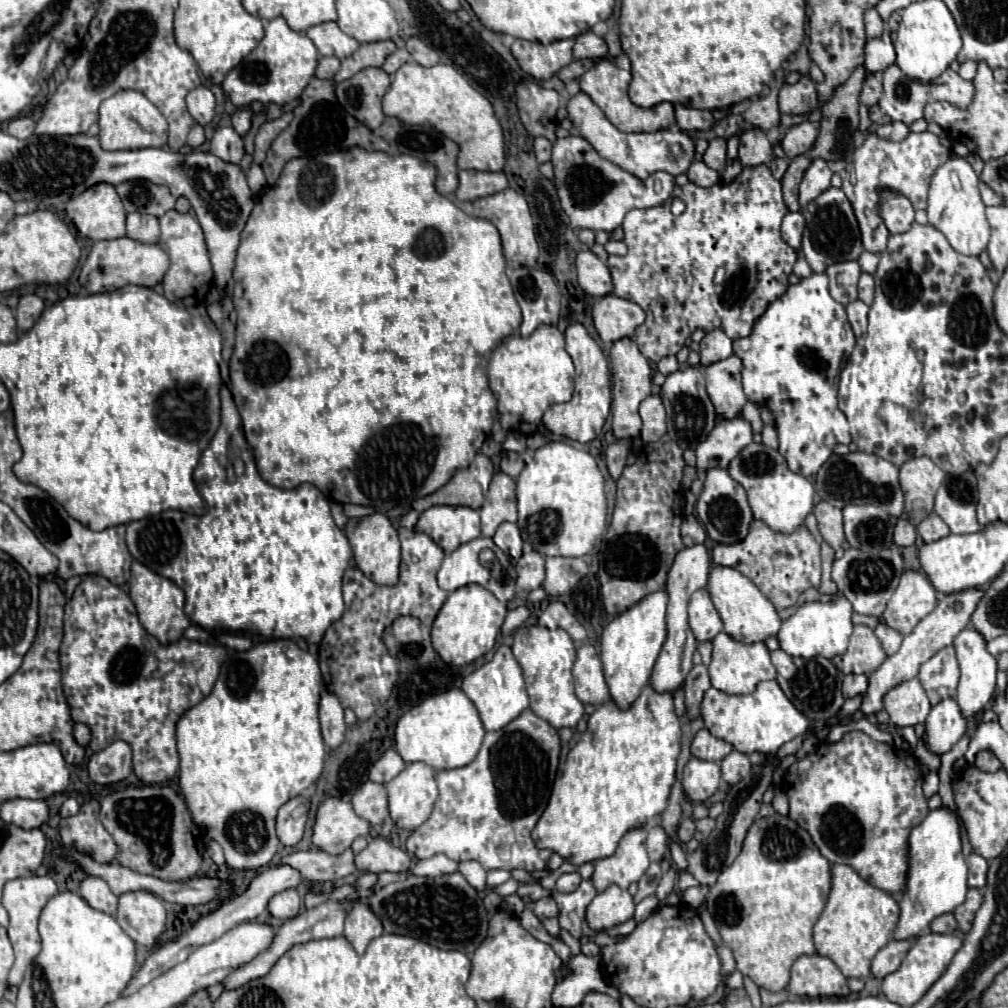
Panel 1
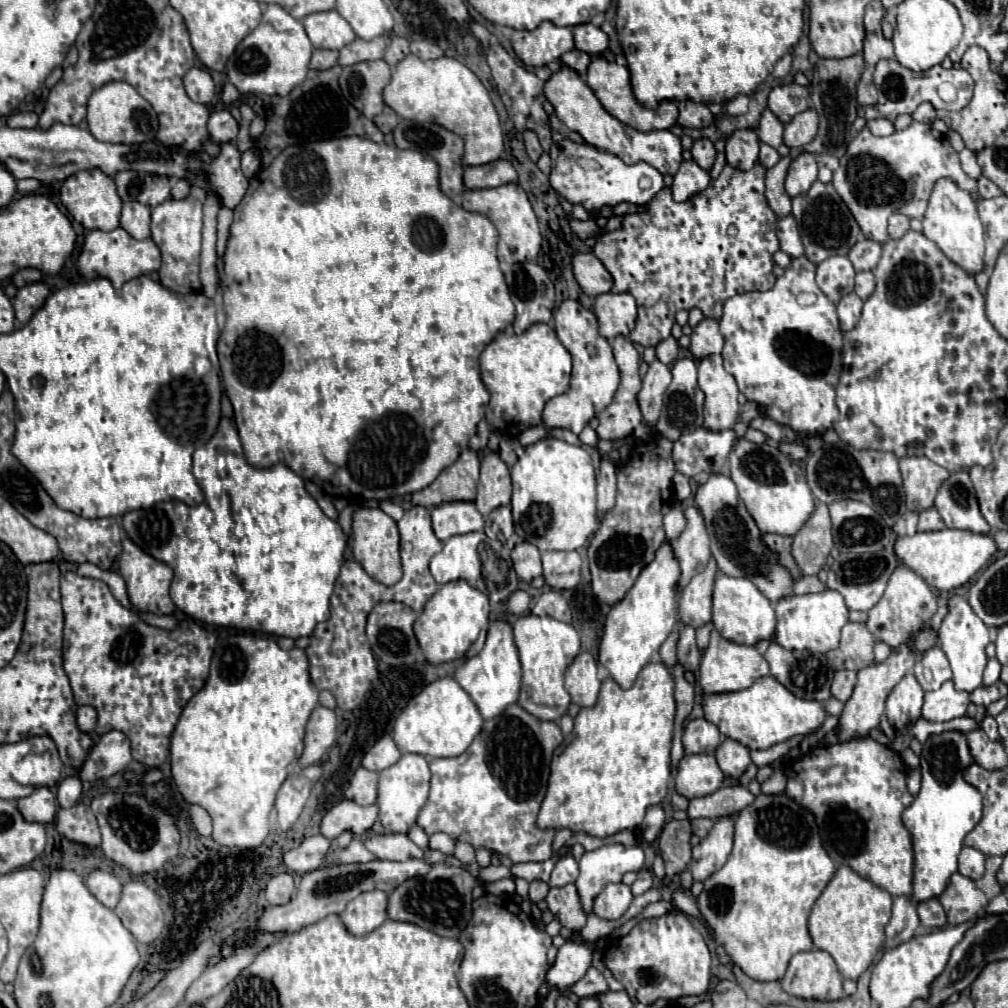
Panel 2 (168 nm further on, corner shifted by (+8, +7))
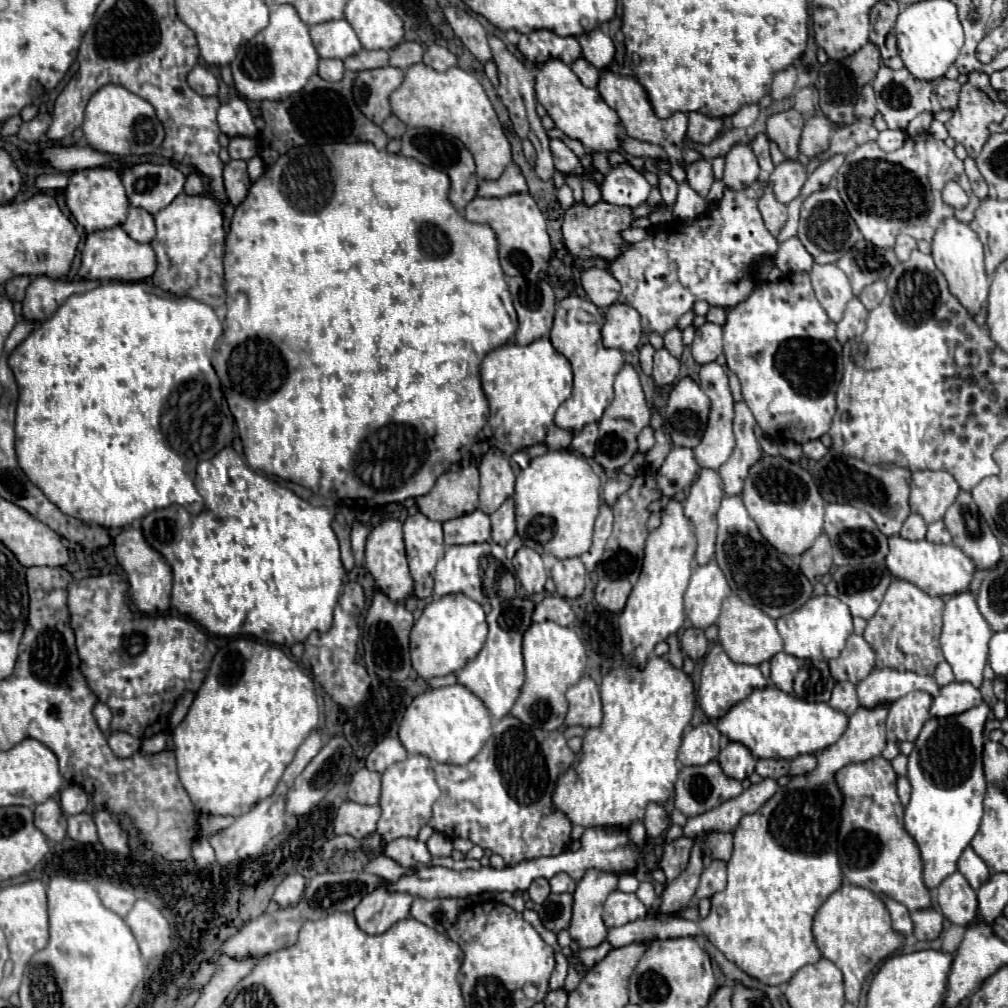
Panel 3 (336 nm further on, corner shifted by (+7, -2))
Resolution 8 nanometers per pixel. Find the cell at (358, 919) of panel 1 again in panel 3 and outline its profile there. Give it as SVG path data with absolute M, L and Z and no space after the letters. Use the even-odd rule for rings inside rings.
M379 888L379 892L373 892L371 896L365 896L359 902L353 916L355 916L357 926L363 932L383 934L395 922L407 918L411 900L413 900L413 896L407 896L403 892L391 894L385 888Z

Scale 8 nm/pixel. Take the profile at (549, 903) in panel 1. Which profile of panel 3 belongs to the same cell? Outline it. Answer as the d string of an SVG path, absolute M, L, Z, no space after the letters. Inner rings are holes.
M539 878L529 886L527 892L529 892L529 896L531 896L531 900L535 904L543 904L547 900L547 896L549 896L549 882L545 878Z

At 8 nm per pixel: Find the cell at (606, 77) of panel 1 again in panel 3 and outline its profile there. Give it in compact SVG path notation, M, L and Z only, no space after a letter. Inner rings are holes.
M609 70L601 72L599 76L599 86L597 86L601 98L617 110L619 118L621 118L621 124L625 128L625 132L631 136L631 138L637 138L641 142L649 142L649 144L657 144L657 146L669 146L669 144L681 144L683 138L685 138L685 130L687 130L687 114L683 112L675 112L673 116L669 116L667 120L661 120L655 116L649 100L647 100L647 94L645 94L645 88L633 78L633 76L619 76L619 74L613 74Z

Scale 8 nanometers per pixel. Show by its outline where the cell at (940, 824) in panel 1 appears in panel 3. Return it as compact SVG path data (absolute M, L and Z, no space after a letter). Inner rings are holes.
M981 702L979 706L943 720L931 718L919 738L915 740L915 748L909 756L909 782L911 782L911 800L905 808L905 830L913 836L919 846L923 860L923 882L929 890L935 890L947 876L957 870L957 860L961 852L969 846L973 836L977 834L983 818L983 798L987 790L987 782L983 776L981 752L983 752L983 724L987 720L989 706Z

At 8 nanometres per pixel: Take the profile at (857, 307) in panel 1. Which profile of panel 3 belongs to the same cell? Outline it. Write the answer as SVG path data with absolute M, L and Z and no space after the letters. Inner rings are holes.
M853 298L847 308L845 314L841 318L841 322L837 322L837 340L841 344L845 344L849 338L855 338L863 332L865 328L865 320L867 320L867 308L861 304L859 298Z

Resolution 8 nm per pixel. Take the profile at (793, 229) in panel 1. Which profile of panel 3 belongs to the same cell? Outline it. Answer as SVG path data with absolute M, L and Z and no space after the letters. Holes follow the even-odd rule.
M797 236L785 240L783 244L779 244L779 250L775 254L775 264L783 274L791 274L791 272L809 272L813 266L813 258L811 254L803 248L801 240Z

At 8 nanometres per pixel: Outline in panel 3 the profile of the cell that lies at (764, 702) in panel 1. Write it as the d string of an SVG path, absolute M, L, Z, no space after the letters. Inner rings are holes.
M775 686L751 692L717 720L717 730L729 740L751 750L755 758L795 758L799 754L815 754L839 740L847 728L847 716L835 712L823 702L803 702Z

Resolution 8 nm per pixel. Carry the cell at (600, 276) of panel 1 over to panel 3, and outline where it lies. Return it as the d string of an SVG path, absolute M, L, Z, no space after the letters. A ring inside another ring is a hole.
M587 268L581 274L581 286L587 292L589 300L599 308L607 308L617 302L617 296L621 292L619 282L605 268Z

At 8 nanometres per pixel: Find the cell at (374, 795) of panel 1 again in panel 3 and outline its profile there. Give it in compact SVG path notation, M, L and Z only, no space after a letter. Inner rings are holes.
M363 768L353 776L347 798L357 804L375 806L379 804L379 792L381 792L381 774Z

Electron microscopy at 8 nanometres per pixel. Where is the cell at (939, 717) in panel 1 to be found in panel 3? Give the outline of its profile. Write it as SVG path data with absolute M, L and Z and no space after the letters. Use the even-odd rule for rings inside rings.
M951 682L943 686L939 694L933 698L929 714L933 718L947 718L947 716L963 714L977 704L977 698L981 698L981 692L977 688L971 688L971 684Z

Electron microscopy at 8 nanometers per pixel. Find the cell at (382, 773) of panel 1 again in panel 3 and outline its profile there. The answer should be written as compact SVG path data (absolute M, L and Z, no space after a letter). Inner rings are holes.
M385 738L367 756L367 770L383 774L391 764L405 758L407 758L407 750L403 748L403 744L397 738Z

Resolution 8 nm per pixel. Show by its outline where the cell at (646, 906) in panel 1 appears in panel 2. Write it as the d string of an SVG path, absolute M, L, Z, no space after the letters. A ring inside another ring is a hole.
M574 941L564 943L558 949L556 963L546 973L546 981L560 989L570 989L591 967L595 951L598 951L596 944L590 948L578 945Z

